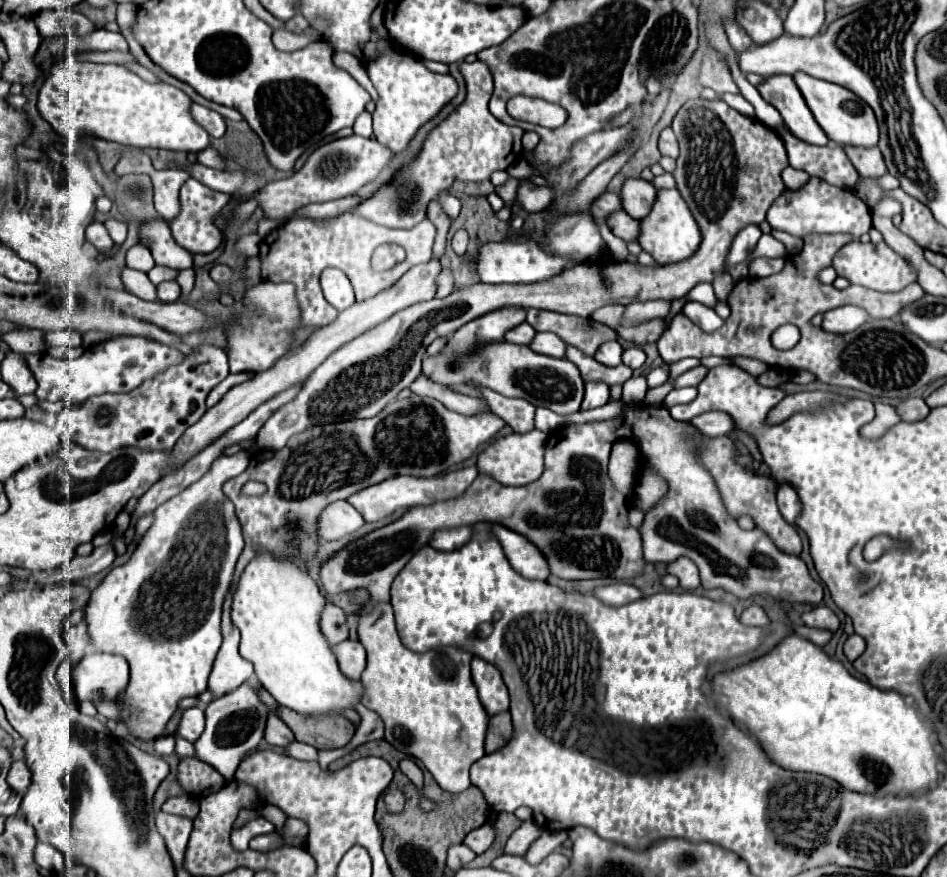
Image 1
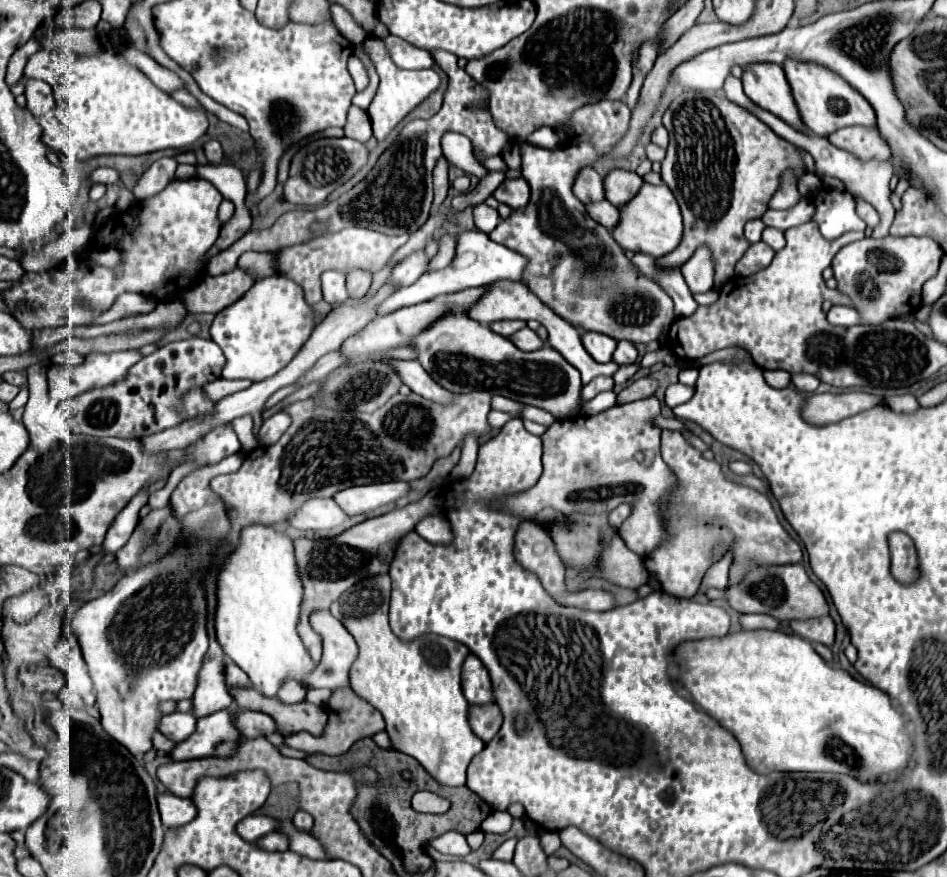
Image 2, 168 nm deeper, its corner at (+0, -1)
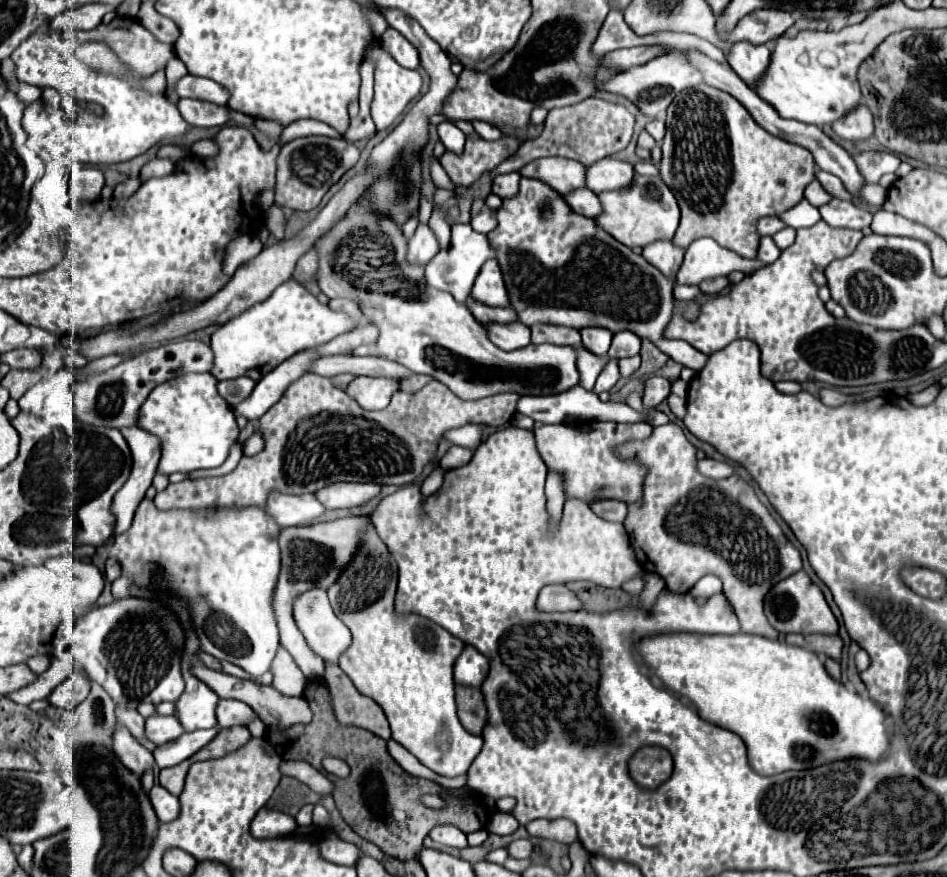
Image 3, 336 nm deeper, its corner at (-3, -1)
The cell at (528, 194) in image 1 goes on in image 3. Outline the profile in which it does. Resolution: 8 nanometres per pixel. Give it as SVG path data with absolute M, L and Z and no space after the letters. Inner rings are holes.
M509 172L509 174L499 174L493 178L493 194L499 198L511 198L519 192L519 172Z

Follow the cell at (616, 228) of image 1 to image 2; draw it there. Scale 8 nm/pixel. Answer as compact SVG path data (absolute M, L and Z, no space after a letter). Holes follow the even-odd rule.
M608 200L596 202L596 204L592 204L592 206L586 206L586 210L588 210L588 214L590 214L598 224L606 226L610 232L612 232L612 230L618 226L618 222L620 222L620 210L618 210L616 206L612 206Z

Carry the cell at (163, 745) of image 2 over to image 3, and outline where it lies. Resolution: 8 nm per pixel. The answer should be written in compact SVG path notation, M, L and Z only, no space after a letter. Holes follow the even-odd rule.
M117 706L115 708L115 714L117 714L117 720L129 728L129 732L135 736L135 738L145 738L145 732L143 732L143 716L133 710L133 708L121 708Z

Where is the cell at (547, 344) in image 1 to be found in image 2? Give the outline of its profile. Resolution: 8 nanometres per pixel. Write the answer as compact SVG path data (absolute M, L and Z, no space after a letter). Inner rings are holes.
M530 328L520 330L520 334L514 334L512 342L524 352L534 352L534 350L540 350L544 346L544 340Z

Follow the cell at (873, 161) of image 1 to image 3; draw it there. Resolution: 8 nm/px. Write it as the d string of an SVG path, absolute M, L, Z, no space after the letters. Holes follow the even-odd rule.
M861 102L855 110L847 114L847 118L839 118L833 124L833 130L847 140L863 140L873 136L873 114L869 108Z

